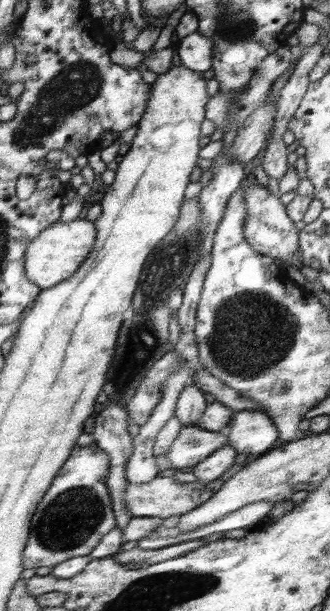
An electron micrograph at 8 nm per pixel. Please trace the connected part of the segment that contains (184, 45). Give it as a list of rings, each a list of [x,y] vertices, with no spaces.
[[[195,32],[180,39],[180,48],[175,55],[177,55],[176,60],[185,68],[205,72],[211,69],[213,63],[211,51],[213,51],[213,40]]]

